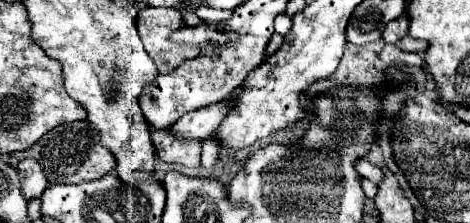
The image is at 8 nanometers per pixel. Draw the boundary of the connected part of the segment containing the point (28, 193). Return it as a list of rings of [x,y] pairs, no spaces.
[[[24,159],[18,164],[18,172],[20,172],[20,184],[22,184],[24,198],[26,200],[40,198],[48,186],[48,180],[46,180],[40,164],[35,159]]]

